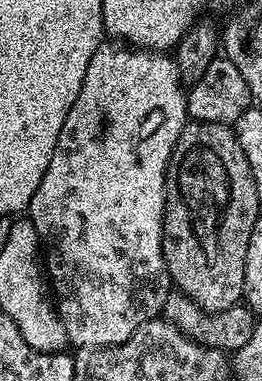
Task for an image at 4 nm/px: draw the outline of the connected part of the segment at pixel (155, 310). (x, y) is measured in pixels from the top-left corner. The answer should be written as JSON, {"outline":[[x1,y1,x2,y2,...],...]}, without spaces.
{"outline":[[102,43,95,51,95,55,91,55,91,63,87,63,87,75,83,75,83,87,79,87,79,96,76,97,75,103,71,103,67,119,63,119,63,131,59,131,55,155,51,155,51,163,47,163,47,175,43,175,43,183,39,183,39,191,35,191,27,210,28,220,32,221,41,240,43,265,47,270,57,313,61,316,61,322,67,331,70,346,77,349,94,349,118,345,131,339,131,335,135,335,135,331,139,331,143,323,162,316,165,301,171,292,167,263,163,259,165,173,169,170,173,148,185,124,187,124,187,93,183,88,176,60,172,56,144,47,130,47,124,43]]}

